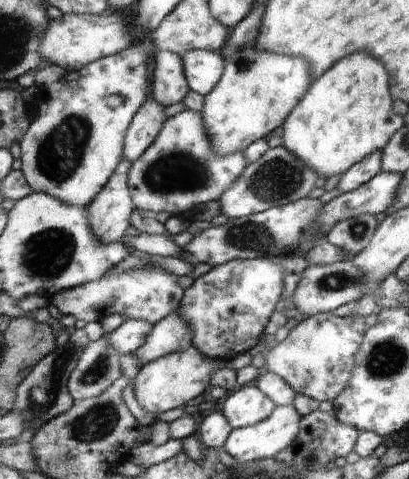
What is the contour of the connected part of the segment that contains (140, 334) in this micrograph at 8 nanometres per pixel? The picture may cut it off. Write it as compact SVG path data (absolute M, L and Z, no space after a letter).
M141 319L126 320L108 336L108 343L122 355L133 355L142 346L153 325Z

